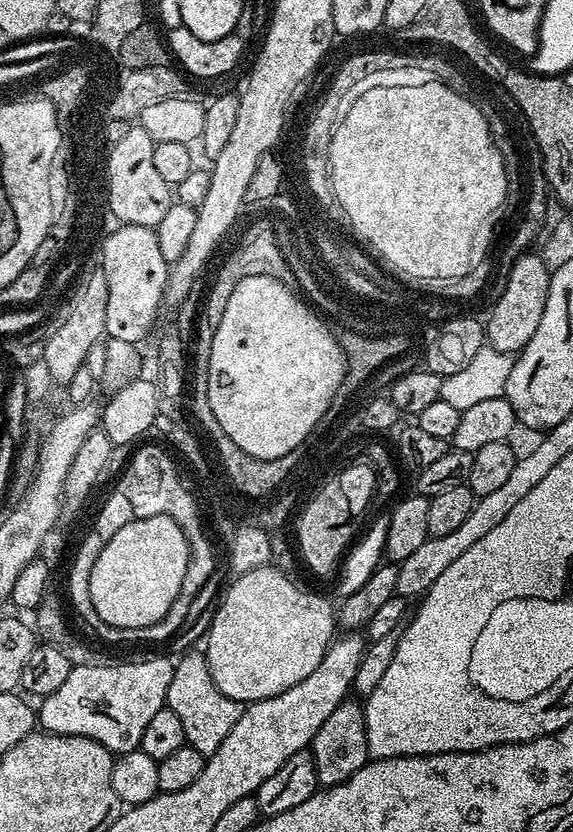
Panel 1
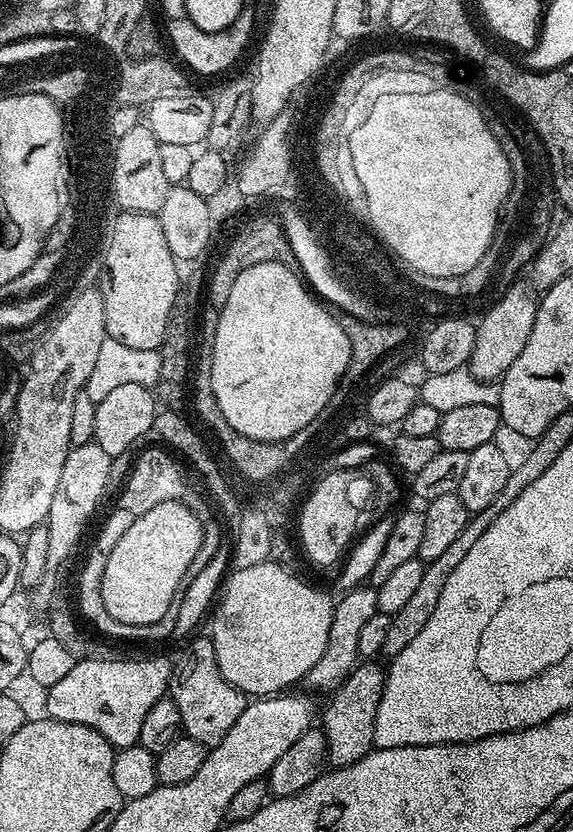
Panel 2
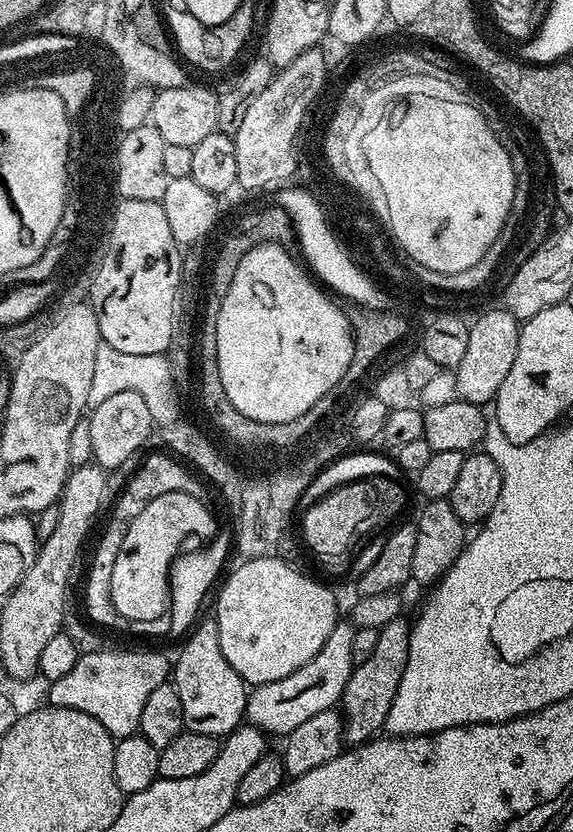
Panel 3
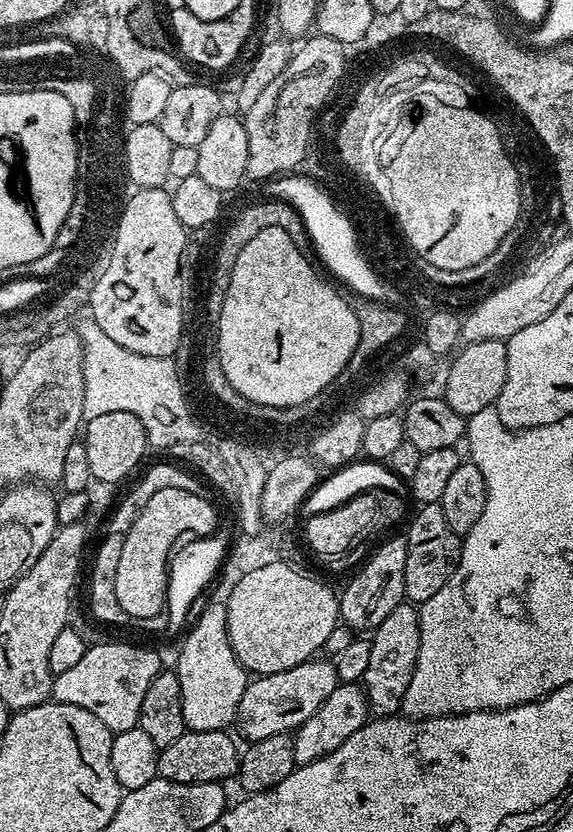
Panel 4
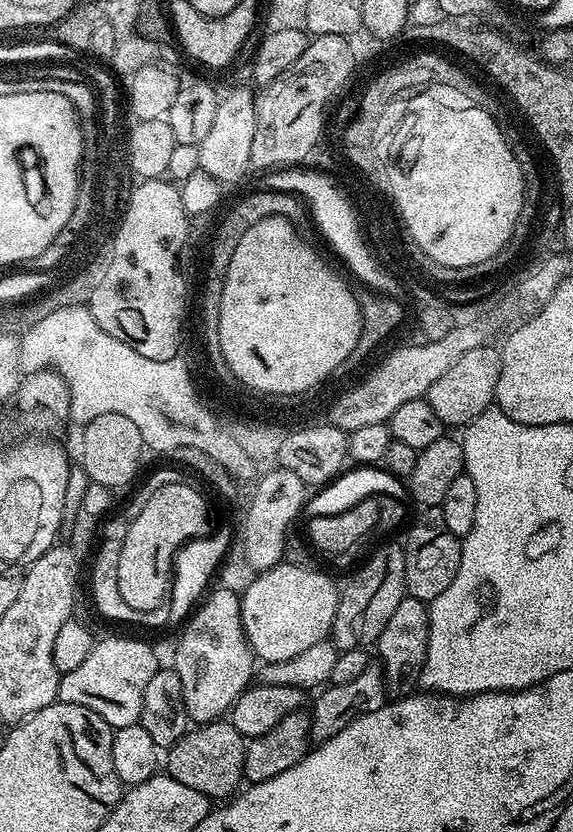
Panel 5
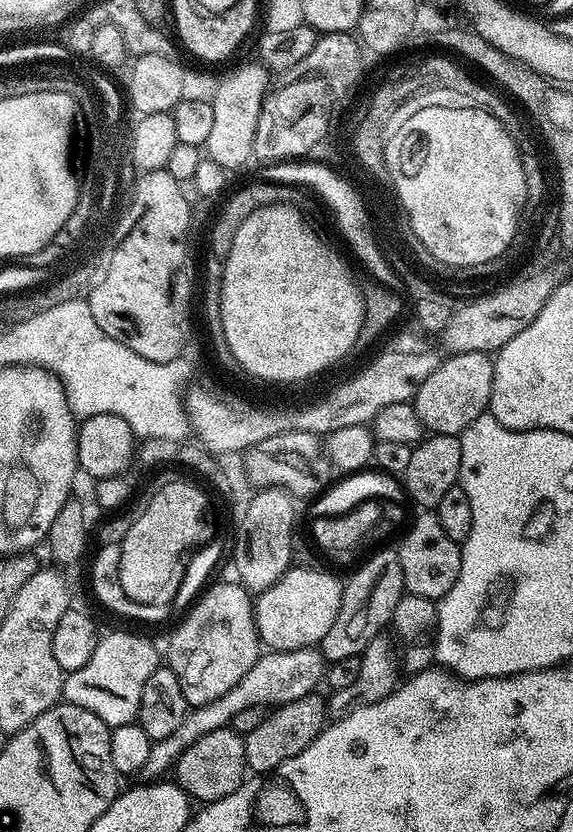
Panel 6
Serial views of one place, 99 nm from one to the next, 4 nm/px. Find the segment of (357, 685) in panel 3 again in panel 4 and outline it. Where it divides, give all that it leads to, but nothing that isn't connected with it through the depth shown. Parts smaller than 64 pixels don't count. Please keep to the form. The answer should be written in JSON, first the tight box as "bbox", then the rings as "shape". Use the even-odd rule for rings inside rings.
{"bbox":[362,602,420,717],"shape":[[[402,602],[398,606],[394,606],[394,610],[390,610],[390,614],[386,614],[385,620],[371,633],[370,666],[366,666],[362,687],[368,696],[368,707],[373,717],[395,716],[401,711],[406,686],[410,686],[410,678],[414,678],[414,666],[418,662],[419,645],[420,609],[411,602]]]}

